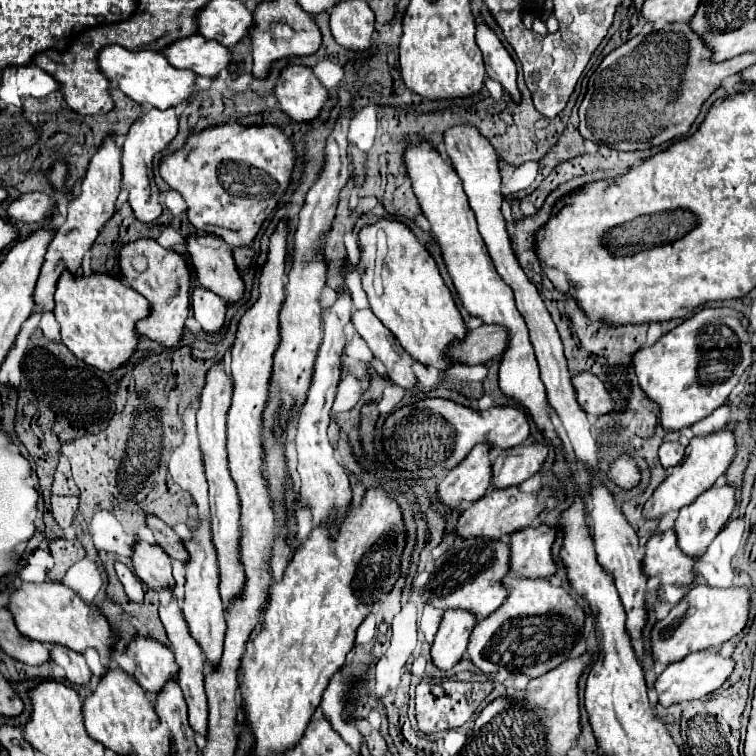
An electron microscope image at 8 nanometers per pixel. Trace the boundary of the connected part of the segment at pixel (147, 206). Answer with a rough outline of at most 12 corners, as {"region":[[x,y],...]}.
{"region":[[150,109],[126,135],[122,189],[136,219],[162,213],[154,157],[178,133],[174,109]]}

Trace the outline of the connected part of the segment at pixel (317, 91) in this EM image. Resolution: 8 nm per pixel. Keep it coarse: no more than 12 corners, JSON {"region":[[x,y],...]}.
{"region":[[304,65],[286,67],[274,91],[300,123],[318,119],[328,89]]}

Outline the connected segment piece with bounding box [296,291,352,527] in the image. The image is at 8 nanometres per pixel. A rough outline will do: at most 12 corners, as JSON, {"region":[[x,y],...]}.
{"region":[[352,299],[324,319],[308,401],[298,415],[302,499],[314,527],[344,517],[352,489],[328,441]]}

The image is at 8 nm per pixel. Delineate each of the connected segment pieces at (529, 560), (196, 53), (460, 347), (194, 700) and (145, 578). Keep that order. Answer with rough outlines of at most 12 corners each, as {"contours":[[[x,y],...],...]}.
{"contours":[[[526,527],[510,539],[510,571],[552,577],[558,529]],[[202,35],[180,39],[162,53],[174,67],[218,77],[230,49]],[[482,325],[454,341],[450,357],[478,365],[508,347],[502,325]],[[160,591],[160,619],[180,665],[190,727],[206,737],[204,653],[178,599]],[[144,541],[132,565],[150,589],[176,589],[172,559]]]}

